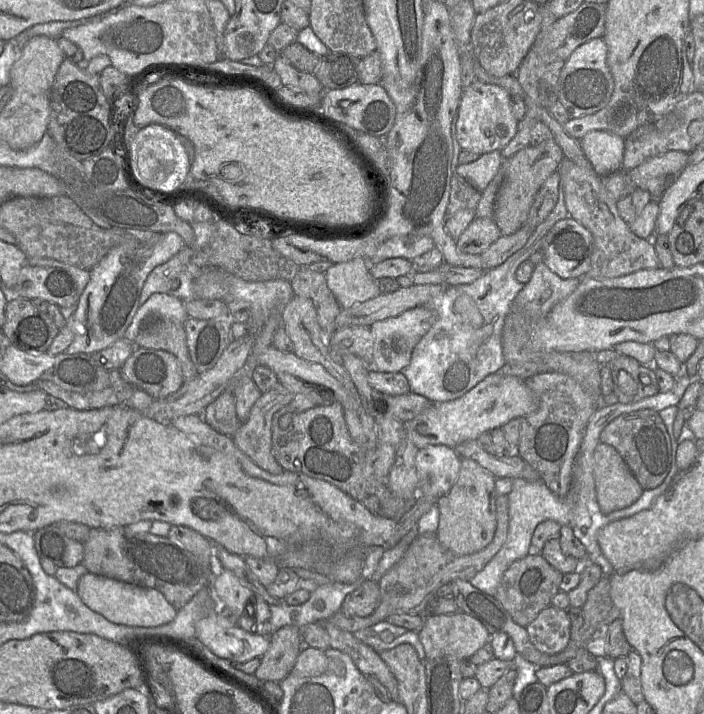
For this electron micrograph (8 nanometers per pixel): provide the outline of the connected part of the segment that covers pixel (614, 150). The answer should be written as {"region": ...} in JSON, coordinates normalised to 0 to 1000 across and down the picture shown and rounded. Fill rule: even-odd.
{"region":[[[842,182],[831,188],[824,199],[832,221],[852,248],[882,238],[885,193],[862,183]]]}

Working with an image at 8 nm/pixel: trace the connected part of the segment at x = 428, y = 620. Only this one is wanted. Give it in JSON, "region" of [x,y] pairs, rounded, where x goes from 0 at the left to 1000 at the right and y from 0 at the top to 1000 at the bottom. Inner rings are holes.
{"region":[[[649,857],[635,861],[607,861],[594,885],[605,924],[642,919],[651,924],[669,922],[696,899],[696,888],[676,866]]]}

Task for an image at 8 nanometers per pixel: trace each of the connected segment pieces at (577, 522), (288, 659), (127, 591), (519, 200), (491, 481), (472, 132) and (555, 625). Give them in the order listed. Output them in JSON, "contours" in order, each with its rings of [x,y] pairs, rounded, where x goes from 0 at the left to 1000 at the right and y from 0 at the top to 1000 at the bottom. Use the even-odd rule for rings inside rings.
{"contours":[[[[881,563],[868,567],[852,566],[847,571],[832,597],[822,632],[815,644],[811,682],[801,696],[787,692],[770,671],[757,675],[740,669],[729,671],[727,685],[722,692],[723,739],[719,758],[697,786],[668,812],[673,822],[706,838],[706,825],[713,814],[716,803],[732,786],[744,782],[756,772],[754,756],[759,742],[766,732],[774,728],[787,728],[797,737],[810,737],[817,752],[821,754],[832,768],[834,787],[851,791],[858,808],[866,808],[871,804],[871,794],[855,775],[849,762],[849,745],[871,730],[895,724],[912,714],[923,711],[933,696],[947,685],[963,660],[960,632],[956,653],[952,653],[947,667],[935,682],[916,685],[909,697],[889,711],[871,716],[865,720],[857,720],[854,717],[848,702],[844,672],[844,630],[852,619],[851,612],[857,599],[878,583],[893,577],[899,577],[899,567],[885,567]]],[[[406,875],[391,884],[384,892],[382,909],[371,920],[361,945],[371,954],[402,952],[420,927],[426,899],[426,881],[418,875]]],[[[128,801],[114,808],[108,829],[122,849],[163,874],[223,878],[243,871],[251,860],[251,854],[232,832],[220,825],[197,822]]],[[[780,195],[763,204],[749,204],[723,223],[714,223],[716,251],[707,266],[702,310],[713,329],[724,329],[737,322],[746,312],[760,275],[774,252],[793,238],[801,221],[798,209],[787,195]]],[[[655,640],[651,669],[641,686],[621,699],[624,735],[619,745],[625,762],[651,777],[666,777],[688,769],[702,754],[706,724],[705,668],[668,641]]],[[[679,112],[658,125],[649,157],[648,183],[655,210],[680,217],[712,211],[734,185],[736,169],[726,151],[726,133],[714,123]]],[[[780,847],[747,878],[754,901],[776,916],[791,916],[811,902],[807,854]]]]}

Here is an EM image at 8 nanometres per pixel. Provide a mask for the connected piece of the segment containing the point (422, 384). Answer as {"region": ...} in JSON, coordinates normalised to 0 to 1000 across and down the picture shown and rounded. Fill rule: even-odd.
{"region":[[[795,249],[788,290],[759,321],[739,350],[712,371],[689,378],[670,396],[635,401],[629,410],[602,427],[616,438],[618,451],[588,486],[581,511],[570,520],[577,527],[585,549],[604,555],[614,564],[628,564],[658,555],[693,525],[710,520],[719,508],[713,487],[717,445],[727,431],[730,419],[746,399],[733,391],[733,378],[741,367],[770,347],[771,335],[786,315],[807,303]],[[656,413],[663,413],[675,422],[688,447],[683,458],[672,458],[646,434],[646,422]]]}

